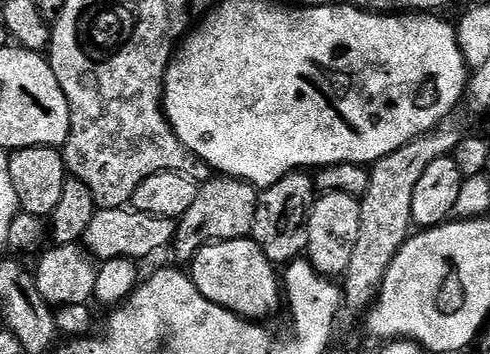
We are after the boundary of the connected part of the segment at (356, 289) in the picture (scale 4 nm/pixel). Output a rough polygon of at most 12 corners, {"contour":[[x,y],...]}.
{"contour":[[442,123],[373,162],[343,301],[365,311],[414,228],[423,171],[462,130]]}

